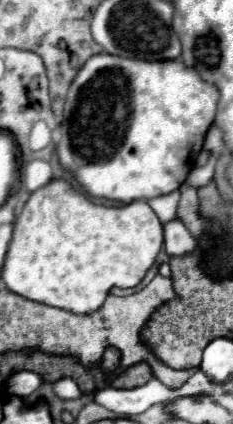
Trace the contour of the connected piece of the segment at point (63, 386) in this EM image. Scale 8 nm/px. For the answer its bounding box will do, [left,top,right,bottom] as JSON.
[53,379,77,399]

